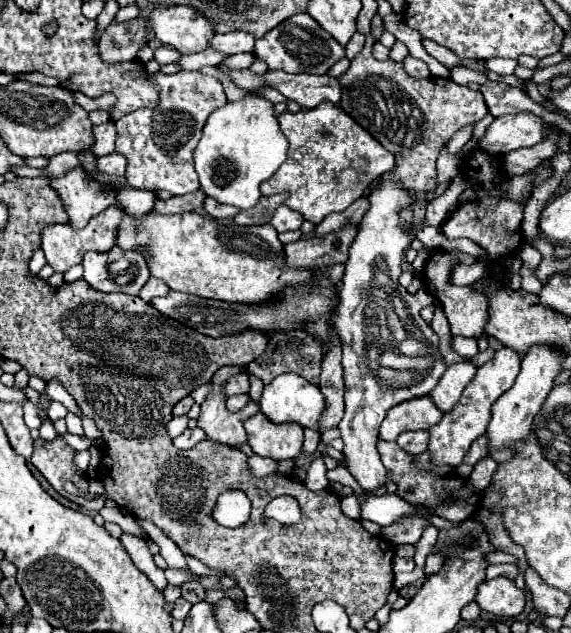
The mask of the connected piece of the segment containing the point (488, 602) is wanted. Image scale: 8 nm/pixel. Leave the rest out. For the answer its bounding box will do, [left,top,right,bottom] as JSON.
[474,577,524,617]

